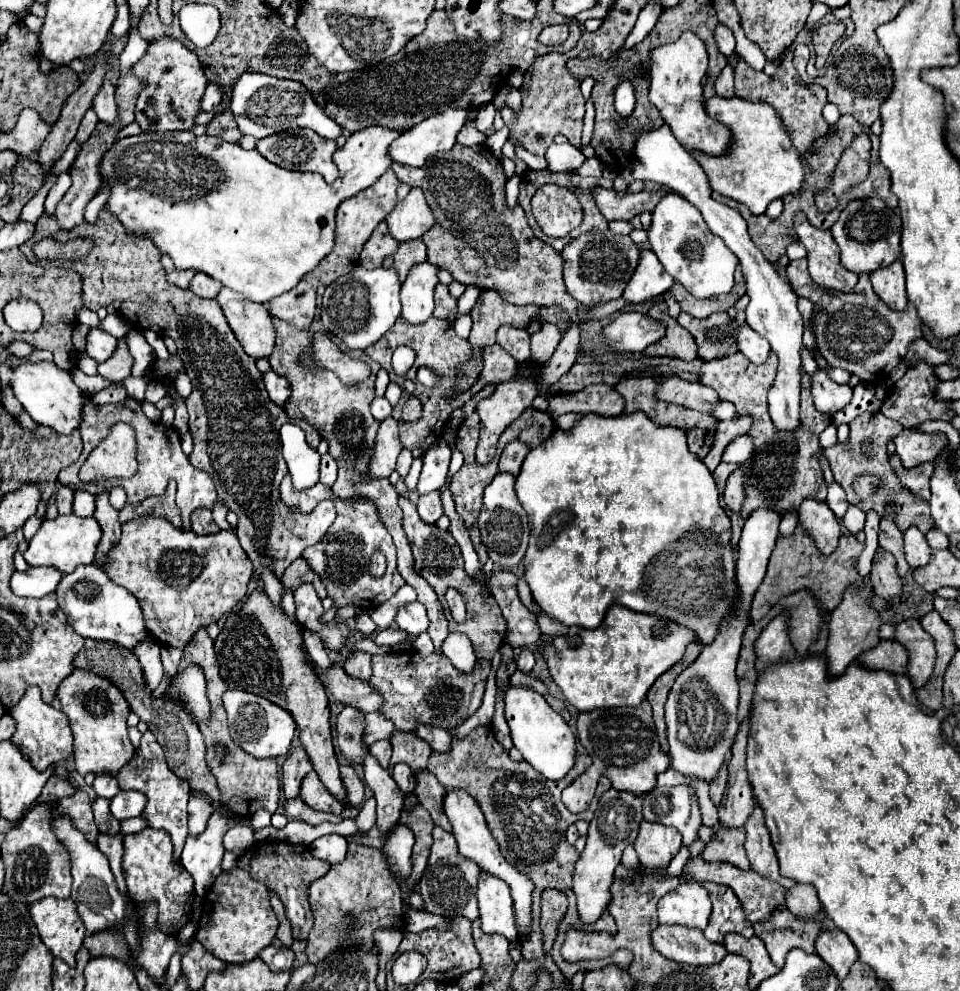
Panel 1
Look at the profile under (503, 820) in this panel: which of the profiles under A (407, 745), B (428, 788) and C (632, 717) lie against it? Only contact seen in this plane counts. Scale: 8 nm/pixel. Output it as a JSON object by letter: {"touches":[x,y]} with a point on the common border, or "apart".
{"A":{"touches":[428,760]},"B":{"touches":[437,780]},"C":{"touches":[576,778]}}

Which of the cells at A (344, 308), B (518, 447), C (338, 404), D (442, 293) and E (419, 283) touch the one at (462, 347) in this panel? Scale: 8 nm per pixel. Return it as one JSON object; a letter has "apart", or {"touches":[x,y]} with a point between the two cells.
{"A":{"touches":[384,334]},"B":"apart","C":{"touches":[374,360]},"D":{"touches":[441,319]},"E":{"touches":[412,322]}}

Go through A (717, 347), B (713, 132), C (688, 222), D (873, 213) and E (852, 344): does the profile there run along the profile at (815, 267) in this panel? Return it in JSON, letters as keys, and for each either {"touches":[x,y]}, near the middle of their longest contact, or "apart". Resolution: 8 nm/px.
{"A":"apart","B":"apart","C":"apart","D":{"touches":[838,255]},"E":{"touches":[827,288]}}

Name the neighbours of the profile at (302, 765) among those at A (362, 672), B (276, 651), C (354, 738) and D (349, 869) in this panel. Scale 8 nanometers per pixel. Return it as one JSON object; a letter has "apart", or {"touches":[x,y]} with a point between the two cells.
{"A":"apart","B":{"touches":[307,757]},"C":"apart","D":"apart"}

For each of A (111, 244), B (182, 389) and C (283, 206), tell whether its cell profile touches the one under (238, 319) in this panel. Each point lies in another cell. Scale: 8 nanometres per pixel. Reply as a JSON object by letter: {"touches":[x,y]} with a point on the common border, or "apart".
{"A":{"touches":[233,331]},"B":"apart","C":{"touches":[243,295]}}

